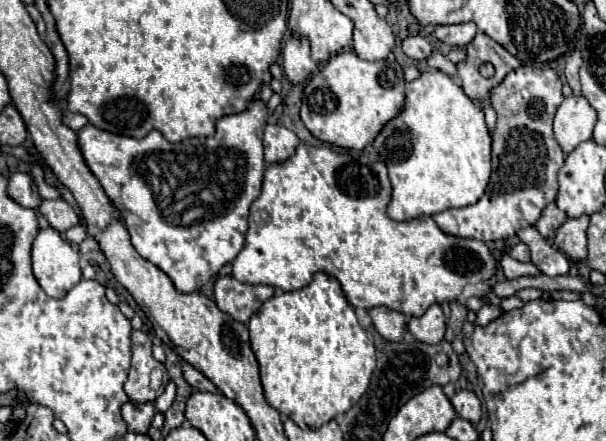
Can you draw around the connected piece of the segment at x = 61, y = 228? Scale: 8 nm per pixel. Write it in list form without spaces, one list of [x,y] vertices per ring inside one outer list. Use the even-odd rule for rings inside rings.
[[[59,198],[59,200],[43,200],[41,206],[39,206],[39,212],[47,218],[51,228],[55,228],[61,234],[79,222],[75,210],[63,198]]]

